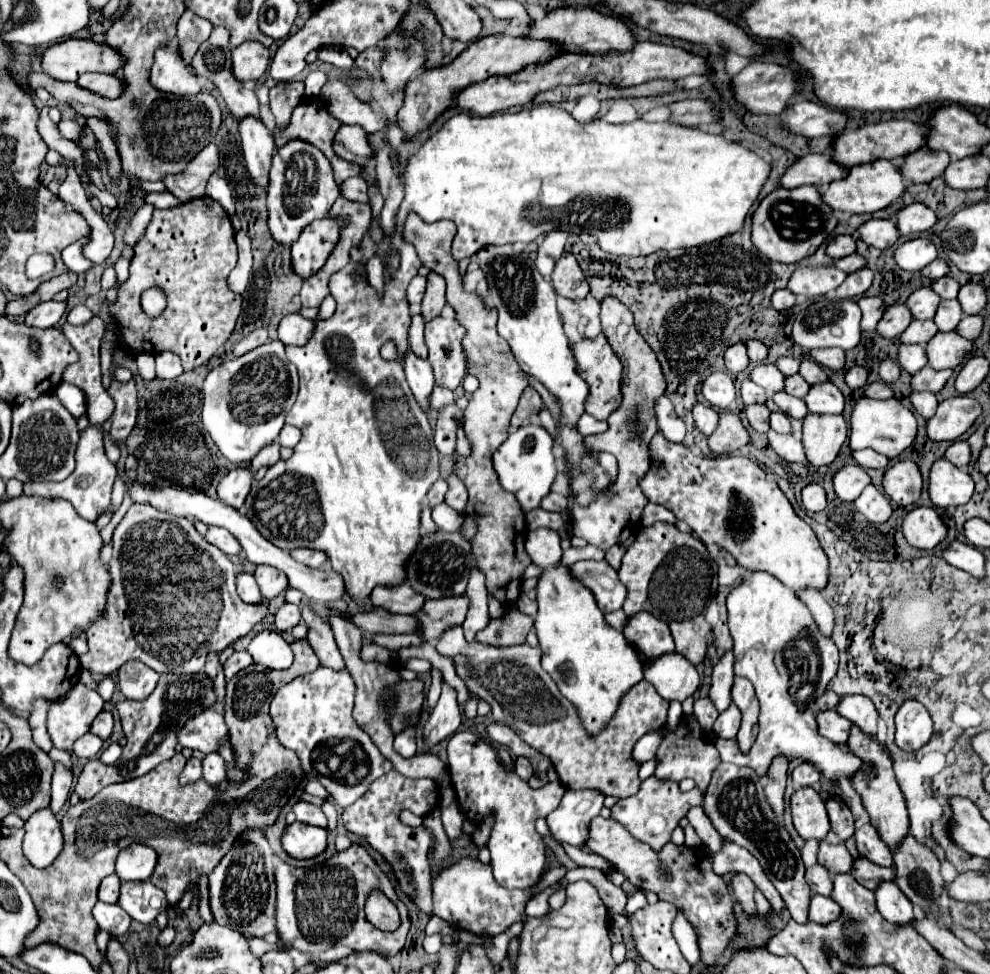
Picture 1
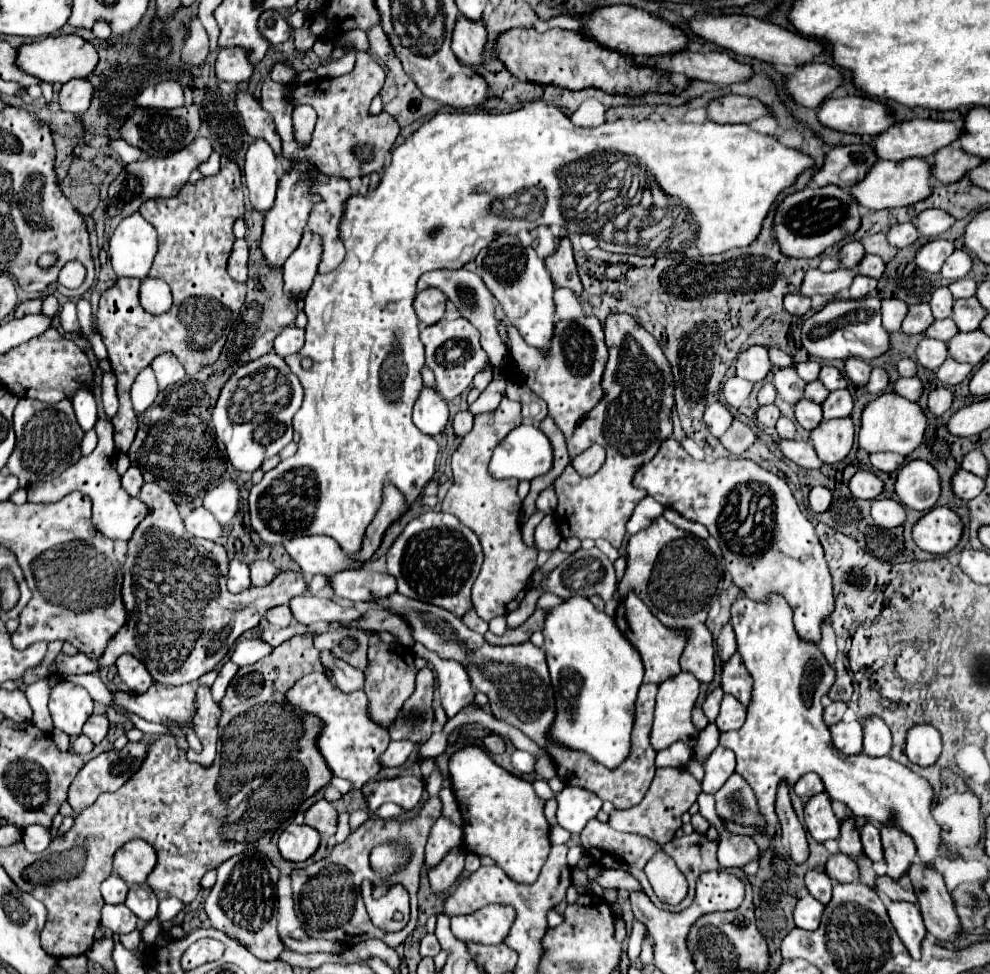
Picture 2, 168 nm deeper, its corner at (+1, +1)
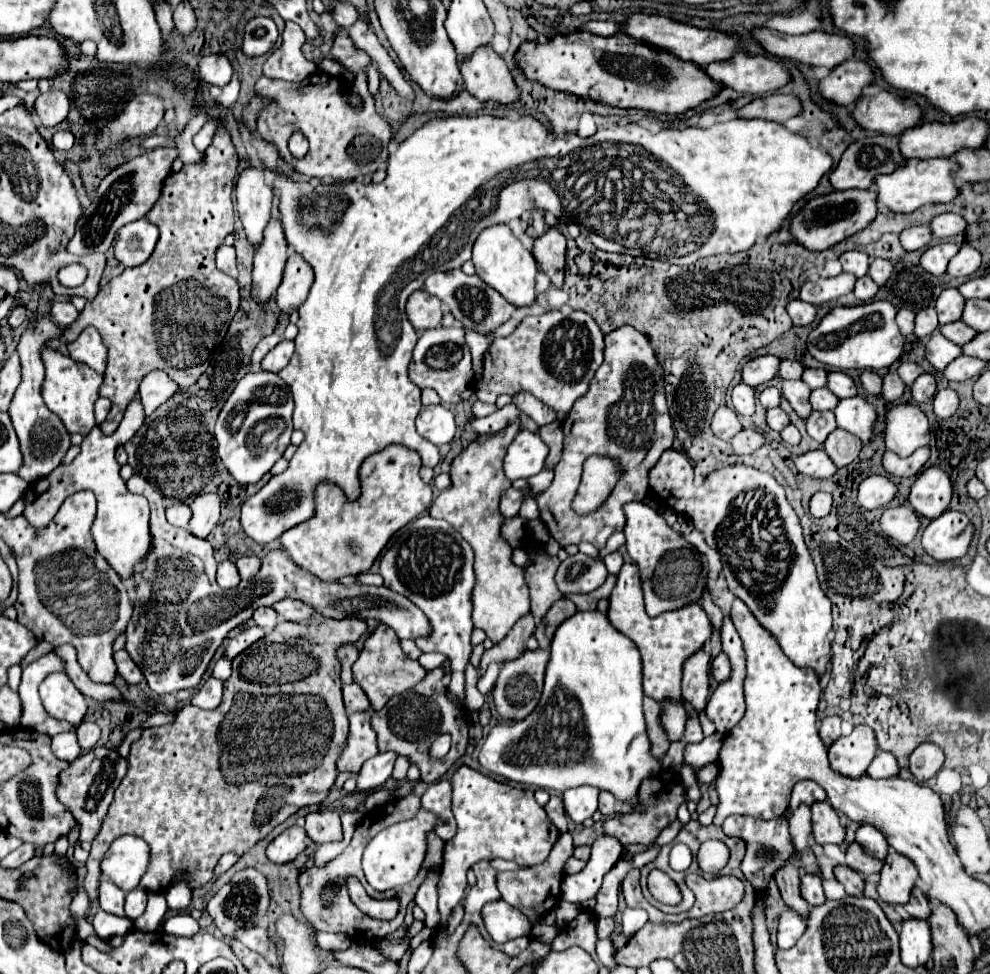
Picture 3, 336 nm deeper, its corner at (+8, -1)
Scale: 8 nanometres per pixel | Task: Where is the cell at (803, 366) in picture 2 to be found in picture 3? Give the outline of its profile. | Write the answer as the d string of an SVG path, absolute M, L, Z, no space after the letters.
M806 368L804 378L802 378L812 390L814 388L824 388L828 384L828 370L824 368Z

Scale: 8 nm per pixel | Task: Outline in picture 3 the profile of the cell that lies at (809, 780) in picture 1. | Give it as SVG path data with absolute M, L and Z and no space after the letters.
M800 780L794 790L792 790L792 800L790 800L790 808L796 810L798 806L812 806L814 802L822 802L826 800L826 792L824 788L820 788L816 782L812 780Z

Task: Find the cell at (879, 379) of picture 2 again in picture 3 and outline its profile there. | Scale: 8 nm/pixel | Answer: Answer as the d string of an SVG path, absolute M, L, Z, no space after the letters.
M888 372L884 376L884 390L882 390L882 398L886 398L888 402L898 402L900 396L904 394L906 384L902 382L902 378L896 372Z

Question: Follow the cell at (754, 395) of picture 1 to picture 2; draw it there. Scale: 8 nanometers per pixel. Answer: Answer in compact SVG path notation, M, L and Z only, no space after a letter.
M765 382L757 394L757 402L763 406L763 404L773 404L775 400L775 388L771 382Z

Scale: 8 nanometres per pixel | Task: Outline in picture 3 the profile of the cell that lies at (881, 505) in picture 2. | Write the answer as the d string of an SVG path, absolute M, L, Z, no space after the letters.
M892 506L884 510L880 518L880 526L890 538L902 544L910 544L918 534L920 520L910 506Z

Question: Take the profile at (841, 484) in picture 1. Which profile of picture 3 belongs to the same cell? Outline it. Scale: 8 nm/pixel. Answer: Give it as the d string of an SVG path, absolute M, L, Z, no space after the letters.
M868 476L858 488L858 500L864 508L886 508L896 498L898 486L886 476Z

